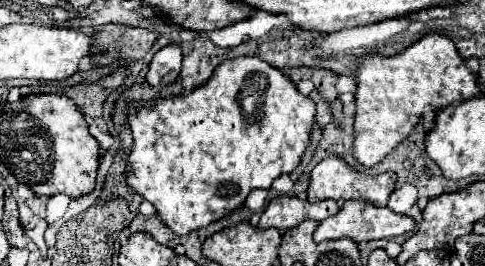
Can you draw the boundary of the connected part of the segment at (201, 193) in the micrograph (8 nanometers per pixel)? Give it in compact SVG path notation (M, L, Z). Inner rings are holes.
M235 58L235 60L225 60L225 62L215 70L215 74L211 76L211 80L209 80L205 86L193 90L193 92L187 94L187 96L175 96L175 98L169 98L169 100L157 100L155 106L143 108L143 110L139 110L135 116L129 118L135 144L133 144L133 150L131 150L131 154L129 154L127 184L129 184L137 194L141 194L145 200L149 200L149 202L157 208L159 218L171 228L171 232L175 232L175 234L189 234L189 232L193 232L193 230L199 230L199 228L209 226L211 222L219 222L221 218L225 218L225 216L231 214L233 210L241 208L251 190L255 190L255 188L271 188L271 184L273 184L275 178L279 178L281 174L291 174L291 172L299 166L299 162L301 162L301 158L303 158L303 154L305 154L305 150L307 150L307 146L309 146L313 122L315 122L315 102L313 102L311 98L303 96L303 94L295 88L295 84L293 84L281 70L269 66L267 62L263 62L263 60L259 60L259 58ZM239 94L257 94L257 110L245 114L243 108L241 108L241 104L239 104Z

